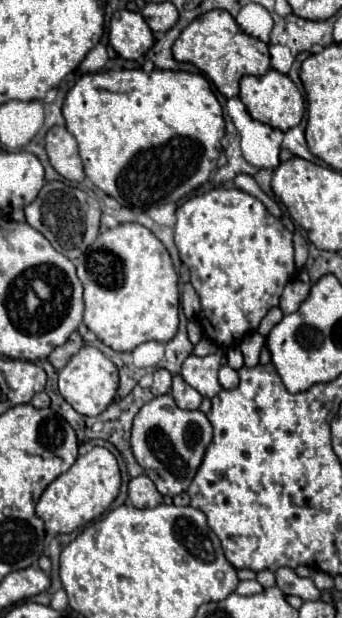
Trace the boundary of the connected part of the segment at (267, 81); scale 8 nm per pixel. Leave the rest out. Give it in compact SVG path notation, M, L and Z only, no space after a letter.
M269 70L265 76L243 76L239 98L245 104L247 112L255 120L259 120L263 124L269 124L273 128L279 128L283 132L289 130L289 128L295 128L305 114L305 102L303 102L301 92L289 80L289 76L285 76L277 70Z

